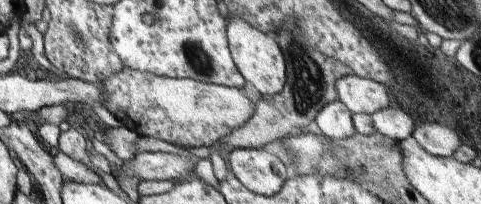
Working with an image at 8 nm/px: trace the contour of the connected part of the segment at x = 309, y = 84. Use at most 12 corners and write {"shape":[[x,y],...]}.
{"shape":[[301,32],[276,37],[287,61],[283,92],[263,96],[245,125],[219,139],[262,148],[302,128],[339,100],[349,66],[310,45]]}

